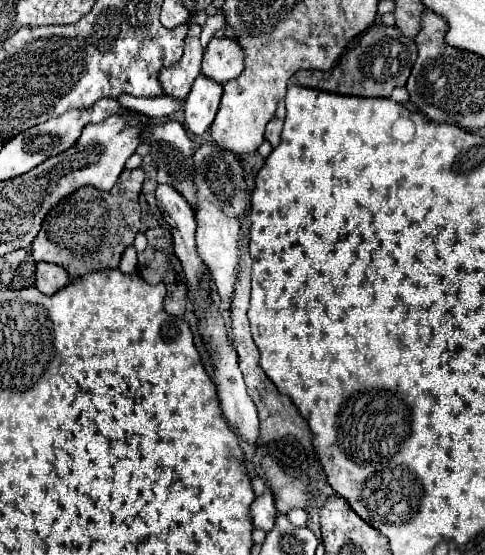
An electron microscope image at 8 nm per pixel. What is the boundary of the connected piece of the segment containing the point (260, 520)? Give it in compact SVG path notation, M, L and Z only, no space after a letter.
M264 489L264 493L256 497L252 503L252 525L254 529L270 531L274 525L274 517L276 517L276 509L274 509L272 491Z

